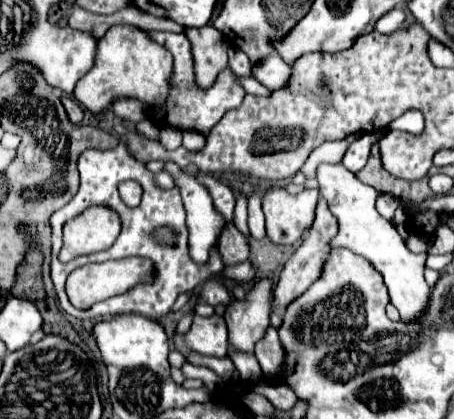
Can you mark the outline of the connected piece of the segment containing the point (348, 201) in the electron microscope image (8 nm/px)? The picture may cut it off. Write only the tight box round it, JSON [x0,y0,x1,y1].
[318,163,430,321]

